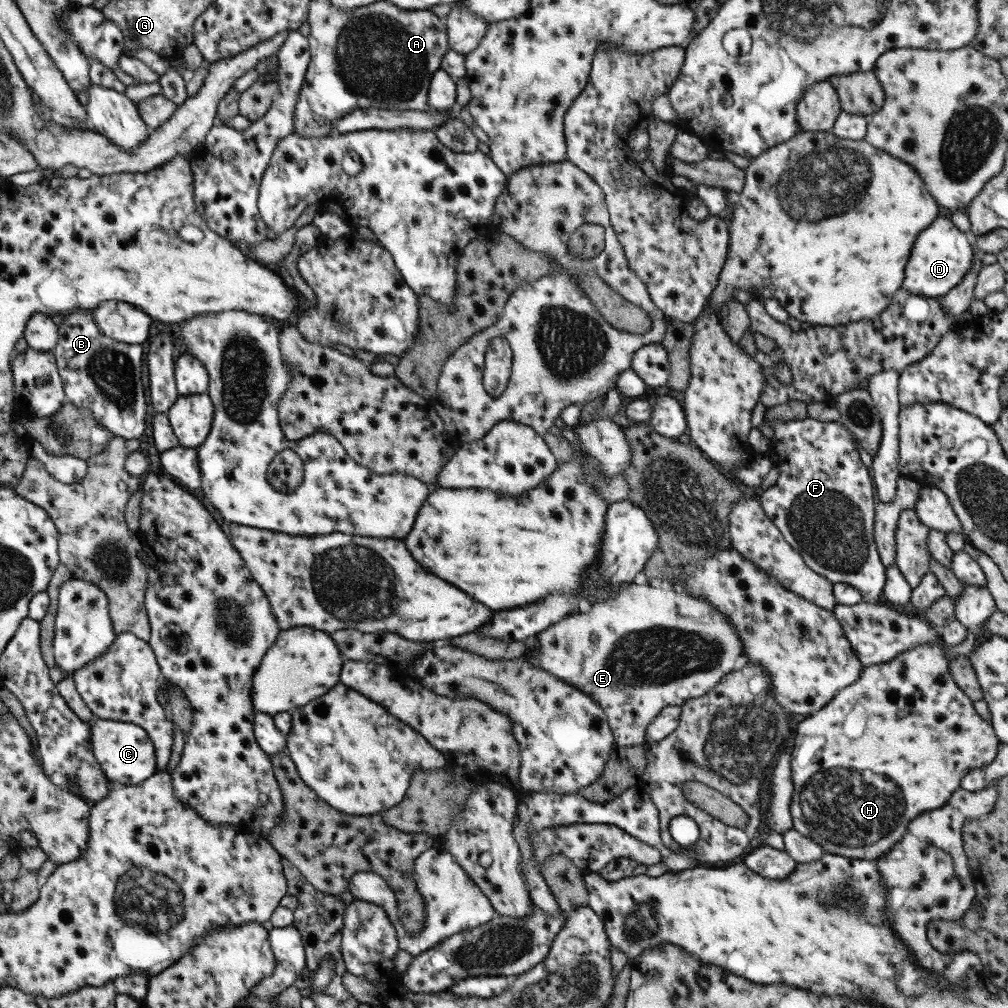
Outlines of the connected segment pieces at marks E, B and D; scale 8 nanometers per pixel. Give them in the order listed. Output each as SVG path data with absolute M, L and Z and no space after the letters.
M652 579L651 584L631 582L615 595L557 621L535 636L538 649L527 648L523 656L535 667L591 697L605 713L614 744L619 747L645 744L645 729L663 707L681 706L685 699L700 697L715 687L721 676L747 663L741 651L743 645L725 613L717 611L707 599L675 590L668 581L659 579Z
M79 308L63 316L58 324L57 344L52 348L58 376L62 381L62 388L66 402L73 404L73 407L83 407L90 412L91 417L106 430L111 436L122 439L137 439L145 429L145 394L141 384L141 361L143 360L143 348L138 344L125 344L117 342L101 334L97 324L93 322L93 309L85 310Z
M937 216L925 230L919 232L917 240L913 242L900 288L914 295L940 298L961 282L971 263L973 250L966 233L961 232L948 218Z

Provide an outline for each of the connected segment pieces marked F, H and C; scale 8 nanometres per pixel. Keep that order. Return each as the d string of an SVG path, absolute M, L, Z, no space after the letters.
M767 417L769 422L773 422L773 436L770 438L772 446L771 451L774 453L775 462L773 465L779 469L779 476L775 481L775 484L765 491L757 493L757 498L759 498L761 503L761 509L765 515L772 520L773 525L779 529L783 540L787 544L791 545L791 548L801 555L803 562L807 567L809 567L813 572L818 575L824 576L832 584L837 584L843 582L843 584L849 584L853 586L855 590L859 590L859 594L864 597L867 602L879 603L883 601L883 586L885 584L885 571L884 566L881 564L878 552L876 551L876 546L874 543L873 536L873 504L875 502L875 497L873 494L874 487L872 484L870 471L861 463L859 459L859 452L857 451L857 446L855 441L853 441L853 435L849 433L838 421L817 421L813 418L805 418L803 420L775 420L773 417Z
M919 643L911 649L899 651L891 660L863 667L861 674L849 686L841 688L823 708L807 715L795 728L795 738L789 766L793 782L791 795L792 829L805 838L815 842L824 853L835 854L844 858L858 860L875 860L881 854L887 853L892 845L897 843L905 833L907 823L919 816L923 811L935 810L943 806L953 791L960 787L961 777L975 768L984 767L991 763L997 752L997 737L986 720L975 712L972 700L953 682L949 673L949 660L945 657L942 645L937 643Z
M96 719L91 723L91 748L101 774L110 784L134 785L155 773L155 750L147 733L137 724Z

